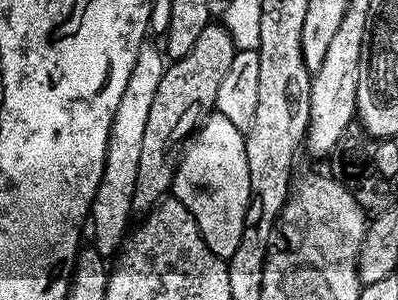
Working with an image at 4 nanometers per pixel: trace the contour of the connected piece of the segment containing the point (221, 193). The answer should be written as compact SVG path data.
M210 113L186 141L177 162L171 194L191 212L207 248L215 256L229 259L243 236L245 213L251 201L251 180L247 172L245 134L227 116Z

